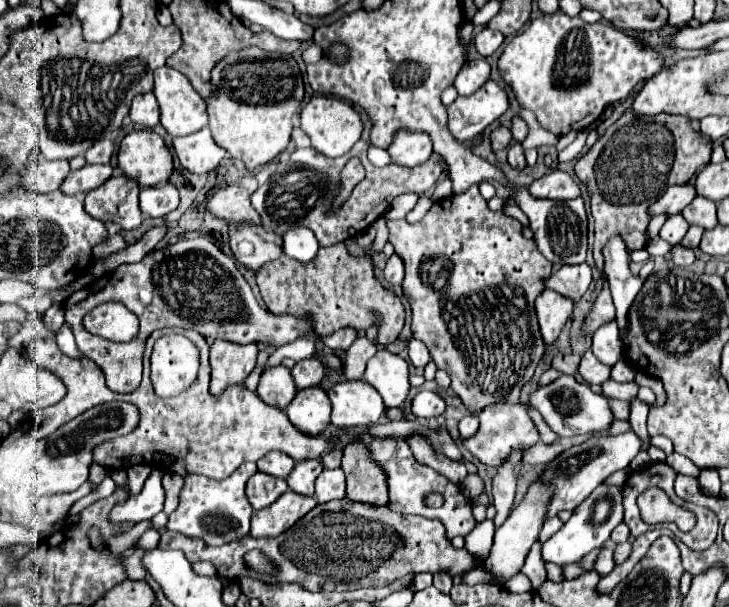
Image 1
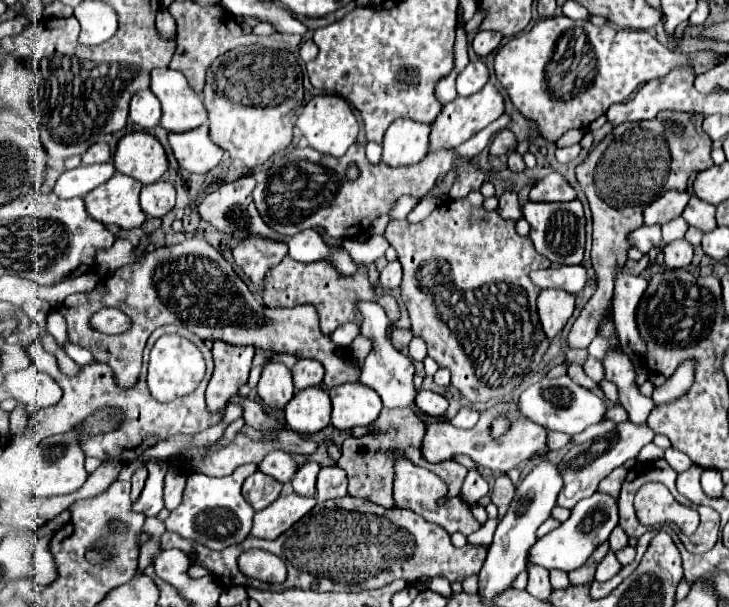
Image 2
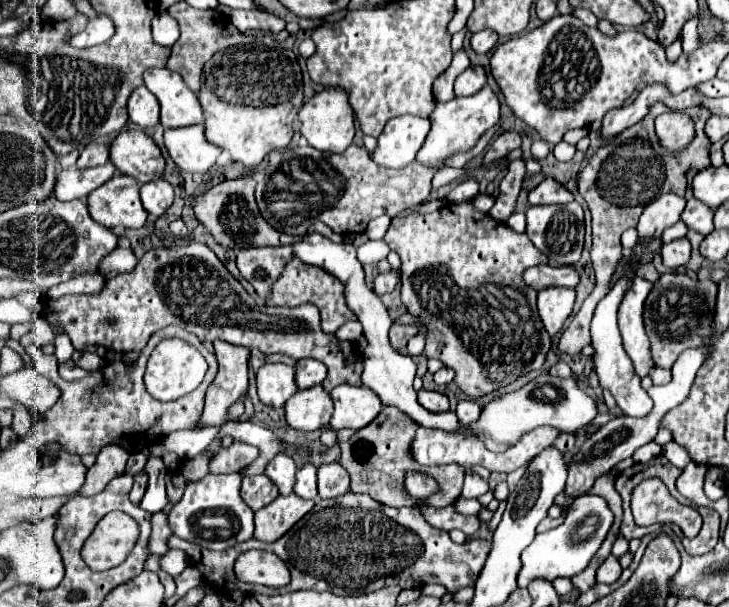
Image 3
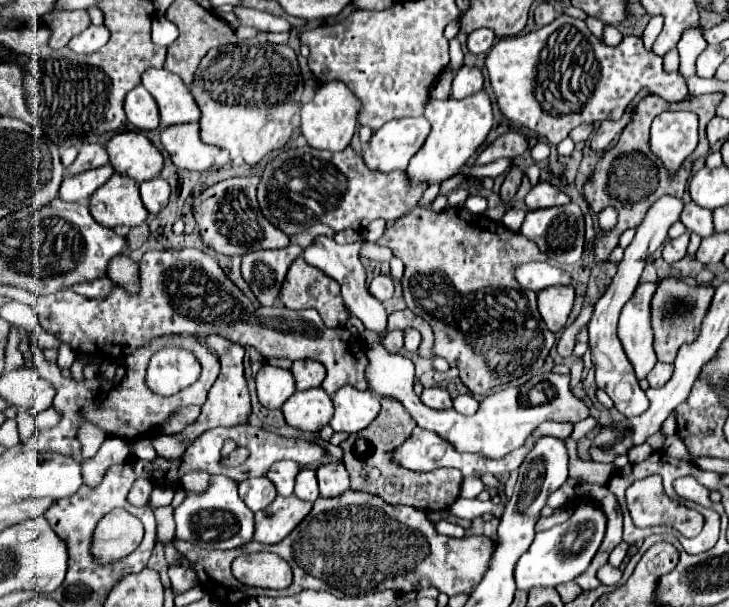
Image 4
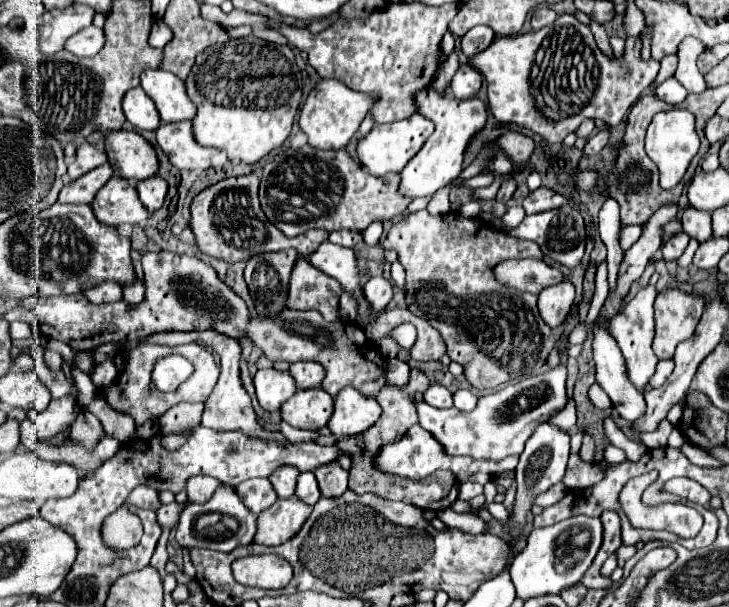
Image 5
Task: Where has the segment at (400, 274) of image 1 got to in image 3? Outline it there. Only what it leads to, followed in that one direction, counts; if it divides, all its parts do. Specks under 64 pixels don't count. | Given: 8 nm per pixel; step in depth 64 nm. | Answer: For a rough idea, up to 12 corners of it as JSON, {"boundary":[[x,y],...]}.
{"boundary":[[398,270],[378,274],[374,292],[392,292],[400,282]]}

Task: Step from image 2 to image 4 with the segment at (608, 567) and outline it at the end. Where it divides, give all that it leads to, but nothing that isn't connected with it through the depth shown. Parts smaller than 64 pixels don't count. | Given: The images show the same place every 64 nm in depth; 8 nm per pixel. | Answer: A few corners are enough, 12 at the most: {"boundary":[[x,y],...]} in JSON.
{"boundary":[[610,562],[600,568],[598,580],[602,584],[616,584],[622,570]]}

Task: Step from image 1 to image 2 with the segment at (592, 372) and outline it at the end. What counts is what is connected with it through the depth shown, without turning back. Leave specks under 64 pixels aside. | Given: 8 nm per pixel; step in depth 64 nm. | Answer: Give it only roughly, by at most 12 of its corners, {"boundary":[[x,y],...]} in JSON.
{"boundary":[[588,356],[583,370],[594,382],[604,379],[601,361]]}

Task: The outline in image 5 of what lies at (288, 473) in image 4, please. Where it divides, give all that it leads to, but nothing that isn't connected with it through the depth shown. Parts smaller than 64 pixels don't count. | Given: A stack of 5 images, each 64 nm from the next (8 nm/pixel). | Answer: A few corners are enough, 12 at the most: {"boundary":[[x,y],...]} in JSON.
{"boundary":[[276,468],[268,480],[280,498],[294,496],[296,468]]}

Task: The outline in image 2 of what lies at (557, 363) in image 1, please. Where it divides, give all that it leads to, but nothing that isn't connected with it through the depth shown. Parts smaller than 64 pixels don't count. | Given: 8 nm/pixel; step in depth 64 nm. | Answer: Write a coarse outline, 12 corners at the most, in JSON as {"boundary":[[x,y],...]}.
{"boundary":[[568,362],[566,370],[572,380],[590,390],[598,384],[584,374],[582,366]]}

